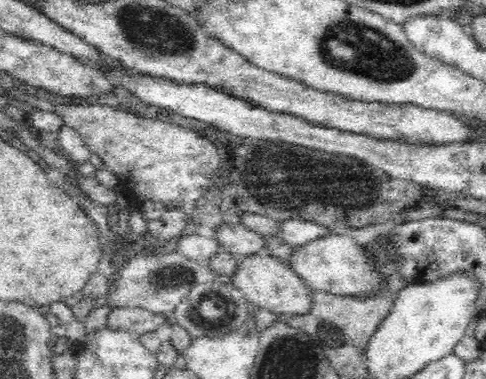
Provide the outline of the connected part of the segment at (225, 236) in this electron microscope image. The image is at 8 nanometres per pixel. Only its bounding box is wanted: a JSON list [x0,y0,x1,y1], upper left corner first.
[214,222,266,257]

